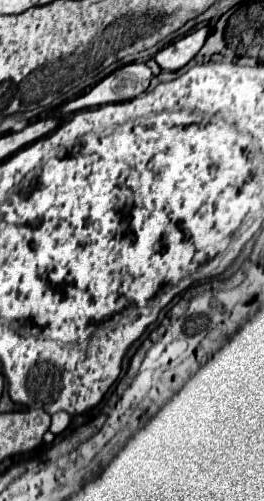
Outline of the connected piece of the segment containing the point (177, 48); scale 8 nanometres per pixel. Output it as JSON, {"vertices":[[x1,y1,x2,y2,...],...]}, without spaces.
{"vertices":[[204,26,200,30,194,30,192,34,188,34,186,38,170,44,168,48,164,48,162,52,156,54,156,62,160,64,162,70,168,70,168,72,176,72,180,70,182,66,186,66,198,52,200,48,204,46,206,38,210,34,210,28]]}

